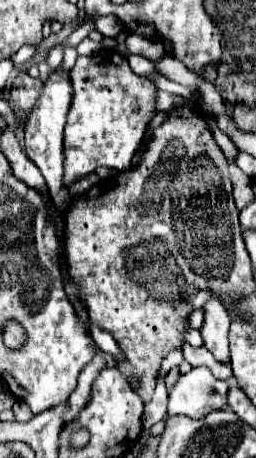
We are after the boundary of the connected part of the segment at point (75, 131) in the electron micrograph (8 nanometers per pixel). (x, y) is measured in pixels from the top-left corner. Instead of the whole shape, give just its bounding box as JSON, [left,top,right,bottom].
[63,54,155,186]

